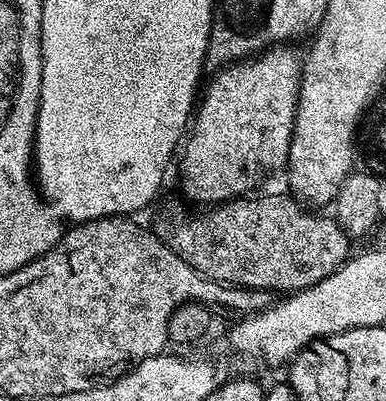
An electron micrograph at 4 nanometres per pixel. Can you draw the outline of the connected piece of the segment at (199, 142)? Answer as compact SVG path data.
M280 44L252 57L224 65L220 69L223 71L211 83L206 83L189 137L181 150L183 163L179 166L179 182L189 201L218 204L250 195L254 191L251 189L266 174L271 174L274 170L282 171L286 167L295 113L299 107L299 81L303 79L300 55L295 55L291 48L290 45Z

